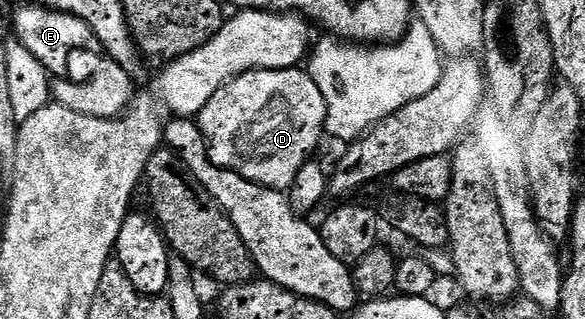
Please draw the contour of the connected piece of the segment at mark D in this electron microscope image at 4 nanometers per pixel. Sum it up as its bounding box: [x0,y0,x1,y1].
[197,69,327,191]

